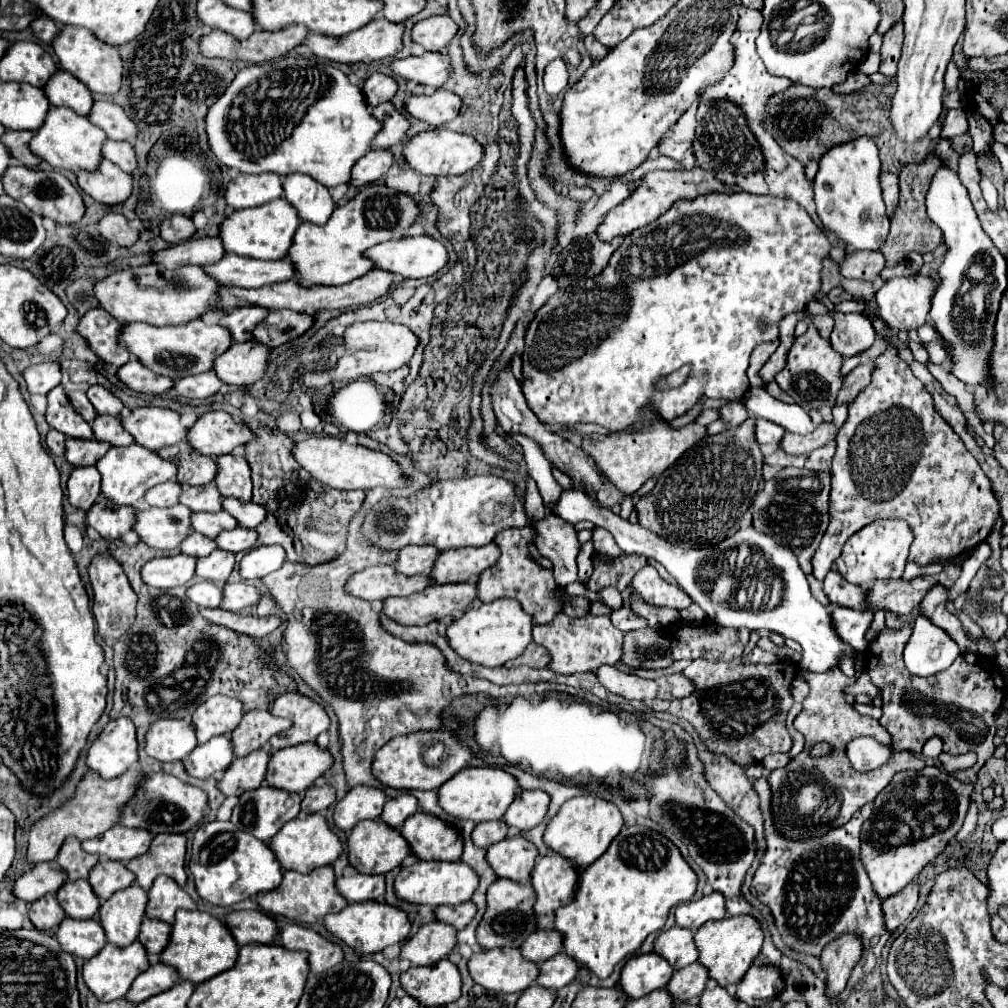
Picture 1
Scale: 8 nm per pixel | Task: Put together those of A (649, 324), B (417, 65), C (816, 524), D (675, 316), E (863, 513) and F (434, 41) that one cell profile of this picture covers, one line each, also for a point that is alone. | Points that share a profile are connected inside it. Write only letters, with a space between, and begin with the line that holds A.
A D
B
C
E
F

